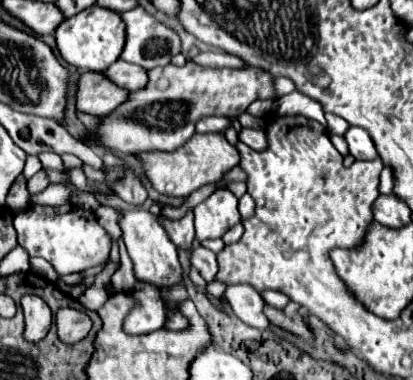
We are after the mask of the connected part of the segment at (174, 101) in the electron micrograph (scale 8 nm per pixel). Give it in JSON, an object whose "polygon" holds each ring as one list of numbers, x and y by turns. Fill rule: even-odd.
{"polygon":[[188,60,182,68,178,66,158,66,148,72,150,82,148,88,130,92,128,100,112,112,112,116,106,116,104,122,100,124,100,146,106,146,110,150,120,150,120,152,132,152,132,154,142,154,142,152,172,152,178,146,182,146,192,134,194,134,194,124,204,118,204,116,238,116,242,114,252,102,256,100,274,100,276,90,274,90,274,76,268,74,262,68,242,68,242,70,232,70,232,68,206,68,200,64,194,64]]}

